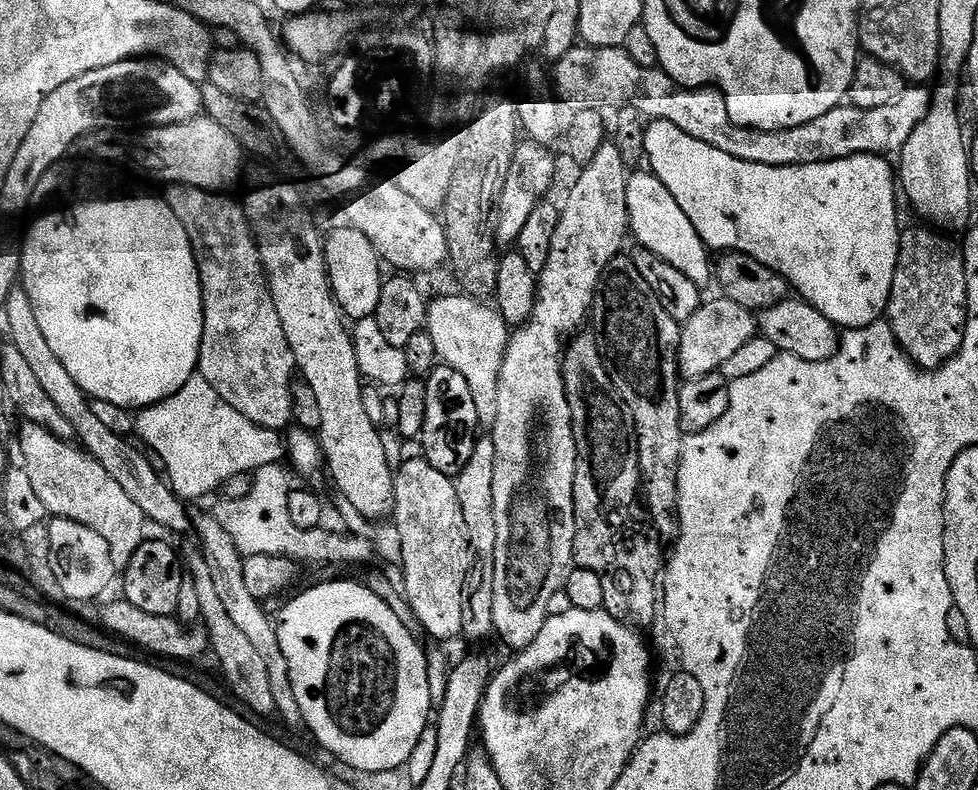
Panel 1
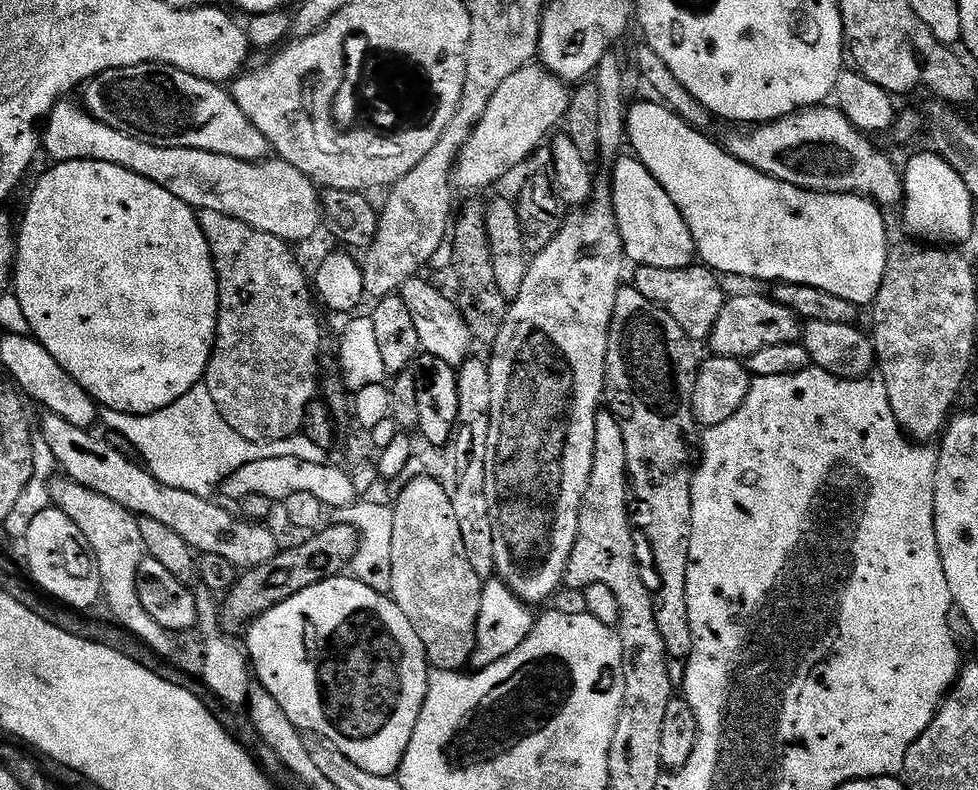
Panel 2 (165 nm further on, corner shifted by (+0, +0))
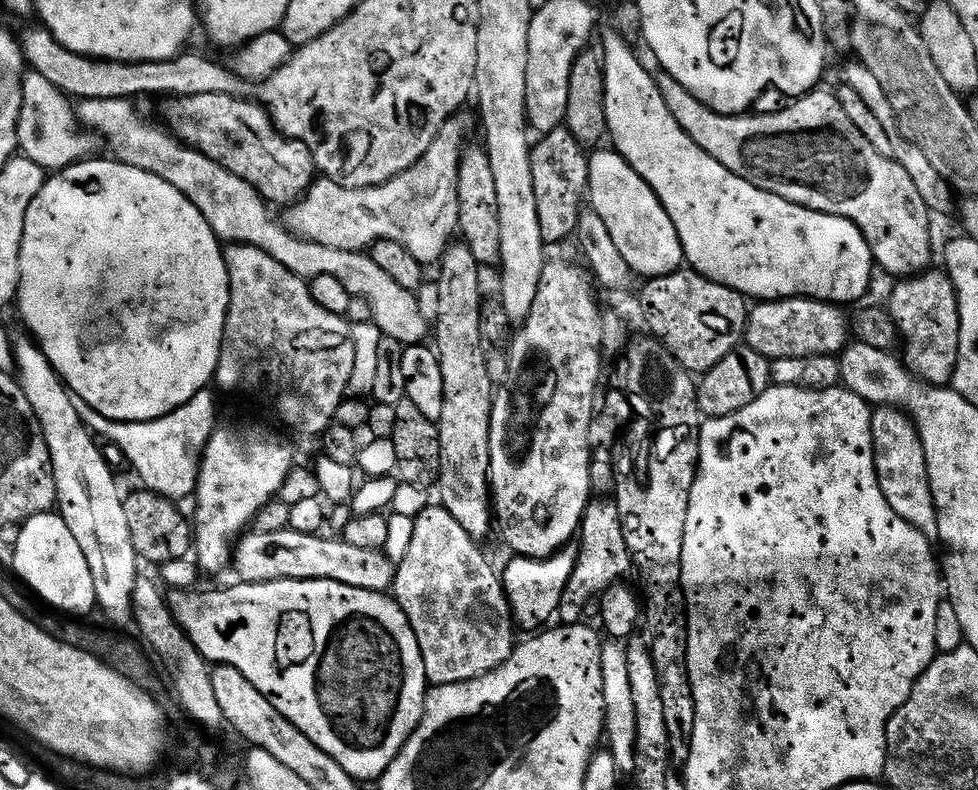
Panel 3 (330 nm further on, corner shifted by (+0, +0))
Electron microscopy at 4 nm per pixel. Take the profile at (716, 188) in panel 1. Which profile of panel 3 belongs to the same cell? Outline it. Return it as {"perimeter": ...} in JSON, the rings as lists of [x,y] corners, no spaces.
{"perimeter":[[[605,28],[602,61],[611,147],[652,187],[666,214],[670,214],[670,222],[674,222],[674,230],[678,230],[682,242],[687,267],[756,302],[811,298],[845,306],[851,300],[862,299],[872,284],[874,261],[858,226],[846,218],[815,212],[786,198],[778,198],[778,194],[770,194],[738,178],[738,174],[730,174],[722,162],[714,162],[714,158],[674,122],[674,114],[670,114],[666,102],[662,102],[655,75],[640,65],[637,49],[628,45],[615,28]]]}

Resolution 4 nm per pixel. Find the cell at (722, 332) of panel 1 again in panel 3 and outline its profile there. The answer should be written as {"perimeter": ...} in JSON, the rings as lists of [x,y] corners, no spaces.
{"perimeter":[[[789,298],[760,302],[749,311],[747,347],[762,354],[769,362],[782,358],[836,356],[850,340],[850,320],[831,302],[811,298]]]}

